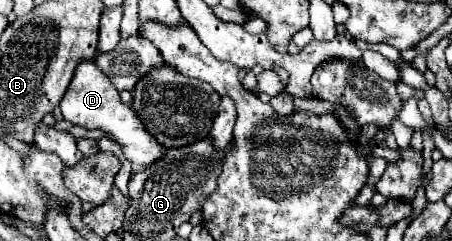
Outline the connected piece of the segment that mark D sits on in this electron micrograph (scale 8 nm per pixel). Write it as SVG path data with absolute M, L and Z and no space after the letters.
M83 60L77 66L75 76L61 100L61 112L63 112L65 120L71 120L79 126L103 128L123 148L125 158L129 162L133 162L137 168L151 164L153 160L161 158L165 152L165 148L143 128L143 124L135 116L135 112L119 100L119 92L113 88L109 78L95 66L93 60Z

